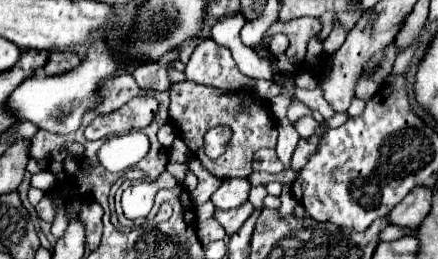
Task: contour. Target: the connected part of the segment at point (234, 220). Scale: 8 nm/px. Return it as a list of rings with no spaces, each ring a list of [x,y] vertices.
[[[244,202],[242,206],[234,208],[234,210],[216,210],[214,218],[222,224],[222,228],[226,230],[228,236],[232,236],[234,232],[240,230],[240,226],[246,222],[246,218],[254,212],[254,206],[250,202]]]

